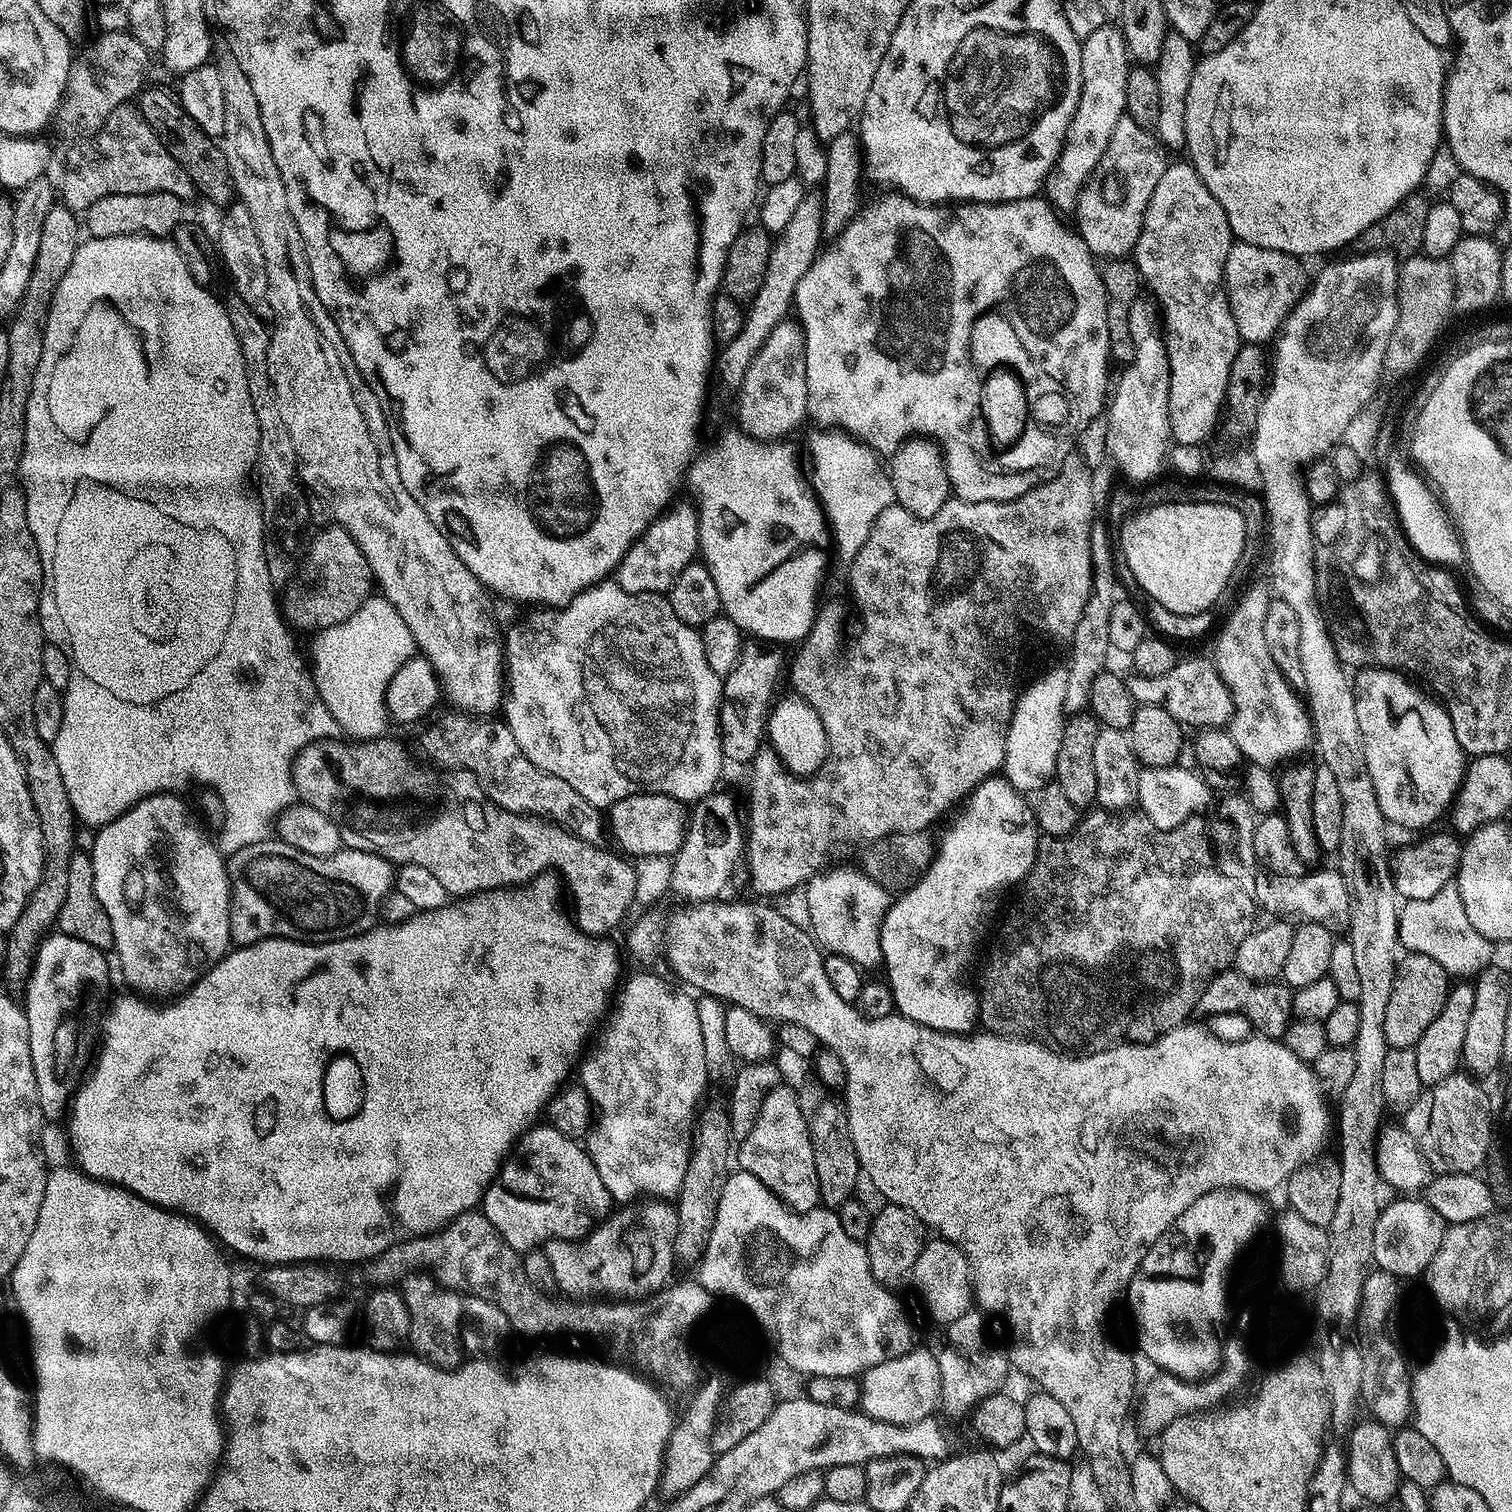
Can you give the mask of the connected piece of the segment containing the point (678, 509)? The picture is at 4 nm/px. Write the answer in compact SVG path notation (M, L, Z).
M673 503L628 547L616 567L615 583L635 596L667 593L678 574L682 574L686 565L697 559L699 550L700 514L697 505Z

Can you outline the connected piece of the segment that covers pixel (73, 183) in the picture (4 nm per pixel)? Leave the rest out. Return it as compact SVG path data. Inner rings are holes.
M131 103L120 104L104 124L103 128L91 137L92 148L108 148L110 158L100 158L98 162L76 160L84 176L62 176L58 184L58 196L62 204L75 214L87 213L89 206L114 194L144 194L146 192L169 192L179 200L187 201L188 196L197 195L182 166L162 146L158 134L150 130L146 118L142 118L139 107Z

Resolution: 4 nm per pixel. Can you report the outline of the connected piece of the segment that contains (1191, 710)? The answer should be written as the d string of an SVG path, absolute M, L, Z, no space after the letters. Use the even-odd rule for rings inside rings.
M1180 658L1177 659L1174 670L1170 670L1170 674L1162 674L1158 678L1132 674L1127 677L1126 683L1137 705L1156 704L1159 708L1164 708L1166 714L1173 716L1180 725L1189 729L1192 727L1192 730L1223 729L1232 718L1232 691L1224 685L1216 665L1208 658Z

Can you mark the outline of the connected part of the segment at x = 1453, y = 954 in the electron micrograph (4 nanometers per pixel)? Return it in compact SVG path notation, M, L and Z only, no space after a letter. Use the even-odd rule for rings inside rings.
M1442 894L1434 901L1409 900L1400 909L1400 946L1405 953L1417 952L1426 954L1437 960L1443 968L1450 970L1451 975L1456 978L1464 978L1468 972L1468 958L1473 948L1485 945L1483 936L1476 935L1473 928L1469 928L1466 910L1460 905L1460 897L1456 894Z

